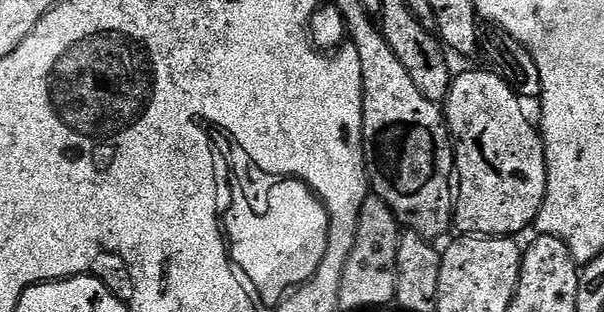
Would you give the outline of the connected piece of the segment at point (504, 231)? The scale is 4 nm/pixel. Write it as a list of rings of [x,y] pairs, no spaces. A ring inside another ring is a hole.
[[[488,68],[473,69],[470,73],[461,73],[452,78],[449,82],[449,93],[443,102],[443,112],[445,114],[445,124],[449,126],[449,136],[453,143],[453,156],[455,158],[455,208],[453,220],[456,232],[461,235],[480,235],[483,237],[513,237],[521,233],[525,228],[532,226],[537,220],[539,211],[545,202],[545,192],[547,191],[547,163],[545,162],[545,144],[541,142],[541,135],[536,124],[533,125],[525,118],[525,109],[522,98],[509,84],[501,78],[498,73],[490,71]]]

